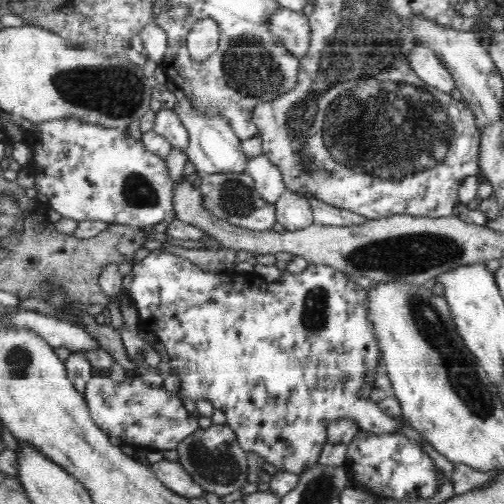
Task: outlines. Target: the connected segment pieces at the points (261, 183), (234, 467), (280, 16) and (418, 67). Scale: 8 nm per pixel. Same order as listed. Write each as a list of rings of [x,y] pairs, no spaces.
[[[254,156],[254,158],[247,160],[246,172],[253,177],[255,189],[268,203],[274,205],[286,192],[286,185],[281,178],[281,173],[266,156]]]
[[[211,425],[206,429],[198,428],[187,436],[177,449],[179,463],[205,491],[224,497],[236,492],[247,481],[250,471],[246,463],[247,452],[237,441],[236,433],[226,425]]]
[[[280,5],[266,20],[267,30],[286,50],[301,59],[306,56],[311,41],[309,18]]]
[[[421,43],[410,48],[408,53],[407,60],[411,69],[423,80],[424,84],[448,93],[456,88],[452,75],[430,48]]]

